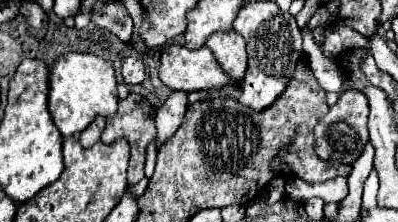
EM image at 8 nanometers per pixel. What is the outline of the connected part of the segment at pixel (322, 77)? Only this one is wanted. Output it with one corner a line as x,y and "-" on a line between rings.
309,28
301,30
303,34
303,50
309,56
309,62
313,66
315,78
319,80
319,84
327,90
327,92
343,92
345,90
345,72
327,56
323,56
321,46
315,42
313,32

